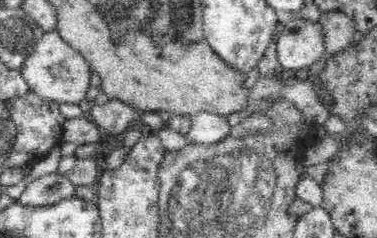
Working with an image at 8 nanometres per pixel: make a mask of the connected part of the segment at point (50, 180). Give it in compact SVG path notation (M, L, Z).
M59 172L41 175L27 185L16 202L35 207L56 204L74 195L74 187L75 184Z

